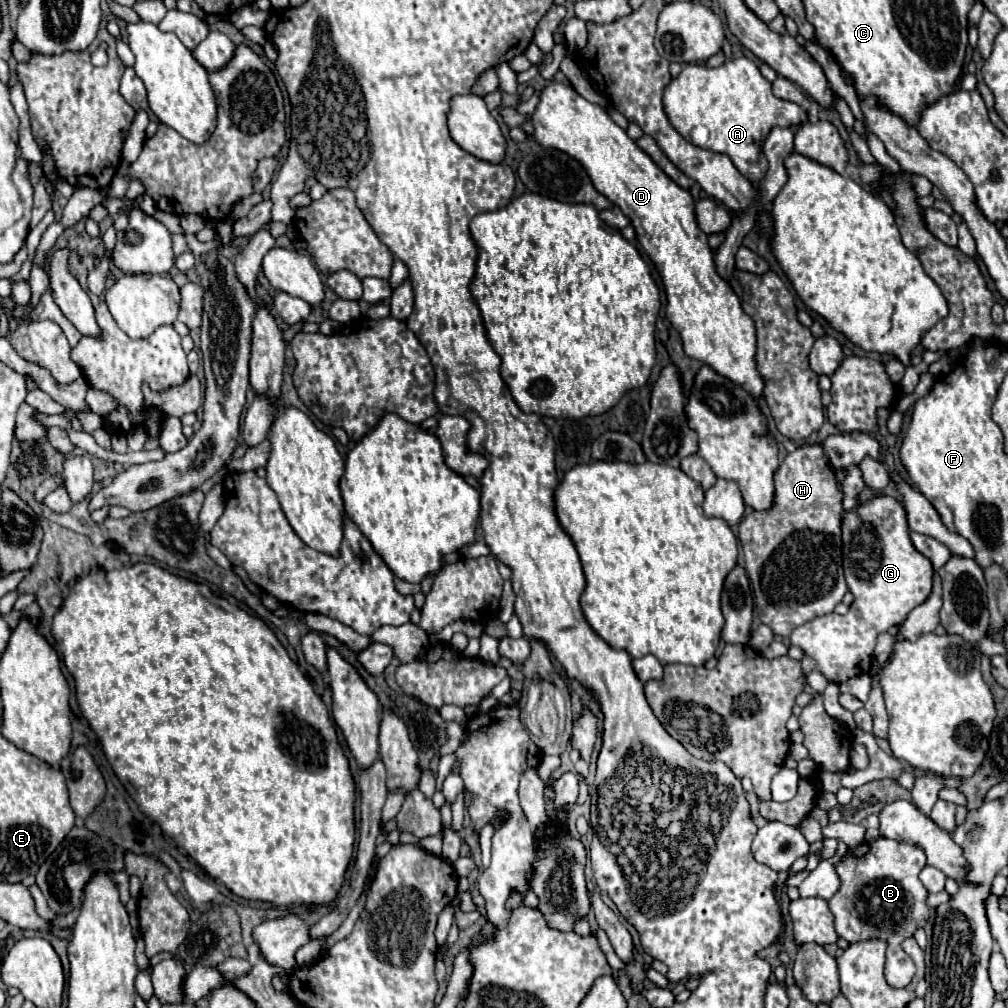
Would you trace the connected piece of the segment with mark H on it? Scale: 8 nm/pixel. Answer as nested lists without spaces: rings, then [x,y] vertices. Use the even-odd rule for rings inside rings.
[[[819,444],[799,446],[795,452],[787,454],[775,472],[775,504],[767,510],[755,510],[743,516],[739,524],[739,542],[745,554],[745,570],[751,580],[759,620],[767,624],[775,636],[787,638],[793,628],[817,616],[831,614],[847,592],[841,568],[841,502],[843,492],[823,448]]]

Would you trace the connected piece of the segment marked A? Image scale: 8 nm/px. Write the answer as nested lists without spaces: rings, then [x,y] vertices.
[[[733,58],[717,68],[703,64],[685,64],[679,76],[663,92],[663,108],[671,126],[688,142],[713,152],[727,154],[735,168],[749,178],[751,166],[759,164],[761,140],[773,126],[793,126],[807,122],[805,112],[771,92],[759,68],[749,58]]]

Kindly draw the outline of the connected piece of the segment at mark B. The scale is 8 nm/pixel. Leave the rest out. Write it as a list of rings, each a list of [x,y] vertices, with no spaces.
[[[879,838],[873,844],[861,844],[853,850],[849,850],[841,862],[837,864],[837,874],[841,878],[841,888],[837,890],[837,894],[829,900],[829,908],[831,914],[835,918],[835,932],[839,938],[845,938],[847,942],[859,942],[859,940],[885,940],[889,942],[887,948],[887,962],[885,962],[885,980],[889,986],[893,988],[903,988],[903,978],[895,978],[895,952],[899,948],[899,944],[913,936],[913,932],[921,926],[925,926],[927,918],[929,918],[929,906],[925,904],[927,898],[927,890],[919,880],[919,872],[925,866],[925,854],[913,846],[913,844],[903,844],[903,842],[895,842],[895,840],[887,840],[887,838]]]

